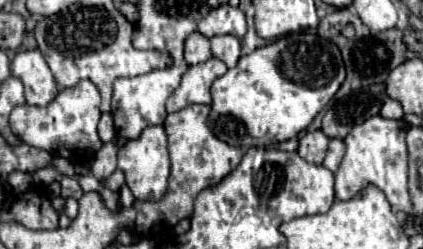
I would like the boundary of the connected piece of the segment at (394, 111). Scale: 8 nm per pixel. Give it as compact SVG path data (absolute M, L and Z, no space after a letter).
M385 99L383 107L381 107L381 117L401 121L403 119L403 109L401 109L401 105L395 99Z

